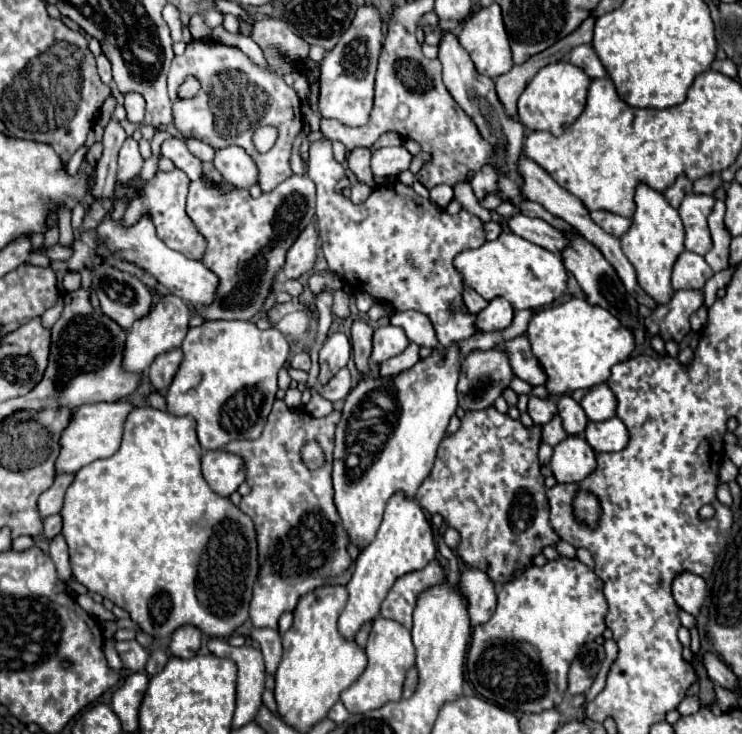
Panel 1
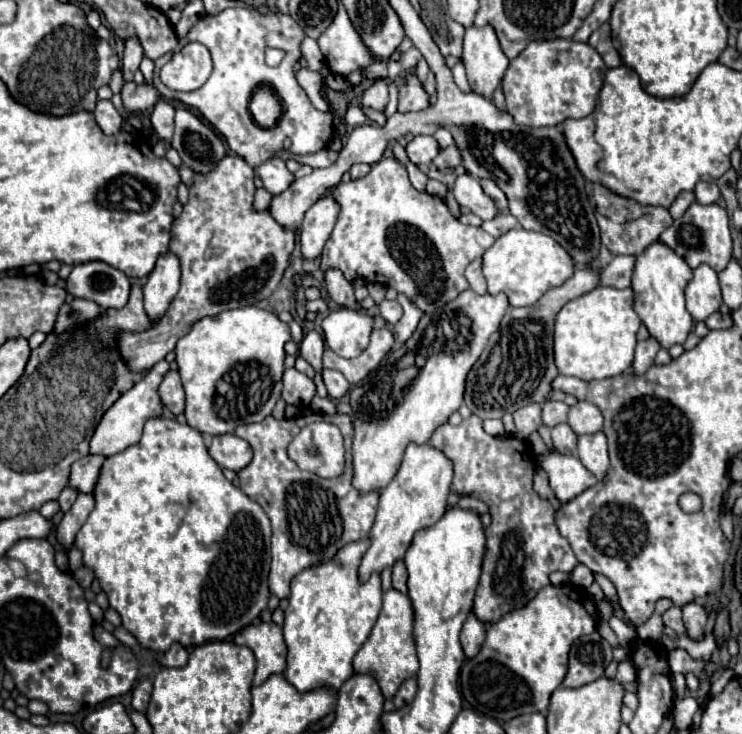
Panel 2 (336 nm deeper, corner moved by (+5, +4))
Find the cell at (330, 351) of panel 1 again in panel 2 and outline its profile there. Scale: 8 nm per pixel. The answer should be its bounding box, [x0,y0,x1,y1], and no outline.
[324,311,374,357]

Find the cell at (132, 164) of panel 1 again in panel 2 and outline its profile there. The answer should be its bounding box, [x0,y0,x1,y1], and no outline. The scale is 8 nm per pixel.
[94,99,122,135]

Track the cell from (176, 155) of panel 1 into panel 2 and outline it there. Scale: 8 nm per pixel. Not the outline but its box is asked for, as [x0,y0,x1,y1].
[150,99,174,141]

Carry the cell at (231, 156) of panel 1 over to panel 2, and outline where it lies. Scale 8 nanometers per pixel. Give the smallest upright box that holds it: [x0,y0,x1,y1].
[256,157,296,193]

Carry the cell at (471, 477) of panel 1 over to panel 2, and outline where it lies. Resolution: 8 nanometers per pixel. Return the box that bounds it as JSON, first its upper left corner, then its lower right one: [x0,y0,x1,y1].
[430,415,578,623]

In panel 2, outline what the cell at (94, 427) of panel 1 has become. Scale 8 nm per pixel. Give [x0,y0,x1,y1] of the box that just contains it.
[90,361,170,455]

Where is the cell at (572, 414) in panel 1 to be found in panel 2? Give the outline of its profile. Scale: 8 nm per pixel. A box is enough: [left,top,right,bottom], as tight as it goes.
[552,423,578,455]

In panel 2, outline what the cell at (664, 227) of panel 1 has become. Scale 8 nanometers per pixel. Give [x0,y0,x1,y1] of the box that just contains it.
[632,241,694,349]

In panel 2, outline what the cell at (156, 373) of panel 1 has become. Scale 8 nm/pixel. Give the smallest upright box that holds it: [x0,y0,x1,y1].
[160,369,186,415]

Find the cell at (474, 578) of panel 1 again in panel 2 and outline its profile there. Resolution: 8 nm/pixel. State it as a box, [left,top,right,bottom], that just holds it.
[460,613,486,659]

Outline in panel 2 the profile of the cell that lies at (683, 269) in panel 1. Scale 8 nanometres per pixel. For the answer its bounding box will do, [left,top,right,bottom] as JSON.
[686,267,722,321]

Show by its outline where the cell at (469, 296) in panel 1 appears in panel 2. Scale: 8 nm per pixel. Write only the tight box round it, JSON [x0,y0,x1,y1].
[466,259,486,295]

